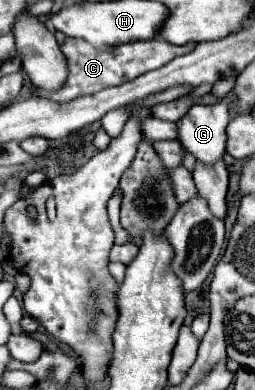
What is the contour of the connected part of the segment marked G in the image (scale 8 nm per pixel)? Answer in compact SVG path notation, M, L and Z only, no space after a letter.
M222 100L216 106L192 106L178 122L182 146L202 164L214 166L226 154L226 126L228 103Z

